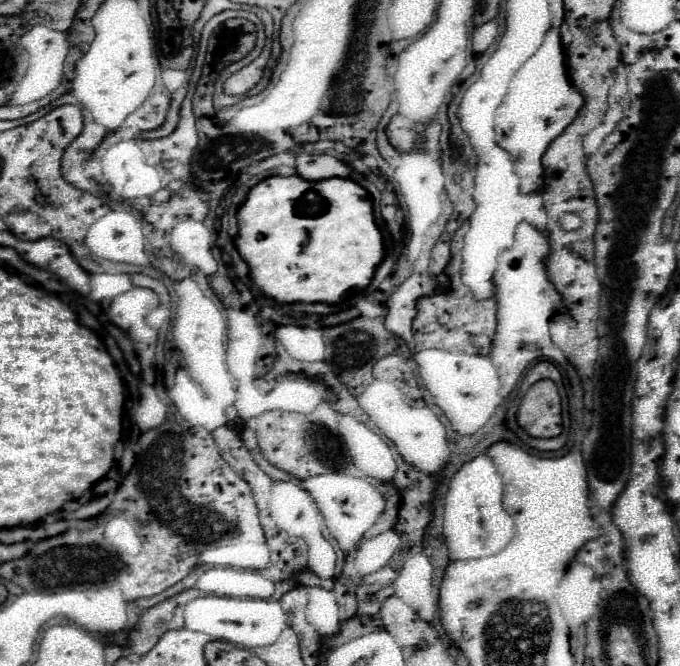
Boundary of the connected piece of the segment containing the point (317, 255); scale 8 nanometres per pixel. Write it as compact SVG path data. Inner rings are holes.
M296 174L288 176L288 178L270 176L270 178L262 180L260 184L256 184L248 192L246 202L238 210L238 226L240 226L240 232L236 236L236 248L238 248L240 256L246 260L246 264L250 266L250 278L266 296L274 298L276 302L324 302L324 304L338 304L346 290L350 290L350 288L364 290L370 284L370 280L374 278L376 268L384 260L384 242L382 242L382 234L380 234L380 230L378 230L378 226L374 222L374 216L372 216L372 200L370 200L368 192L360 184L356 184L352 180L344 180L344 178L328 178L328 180L308 182L308 180L302 180Z

